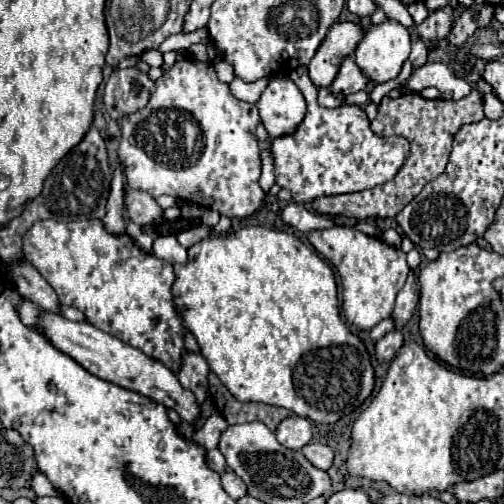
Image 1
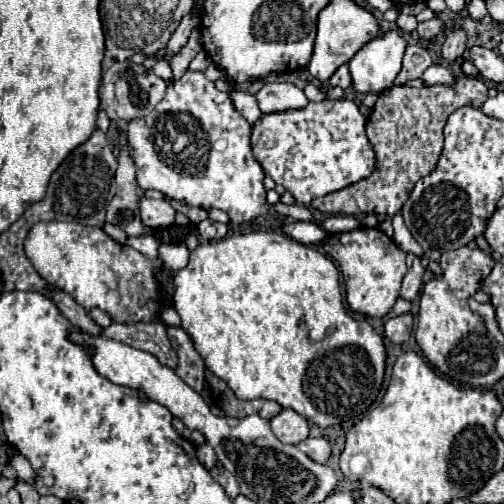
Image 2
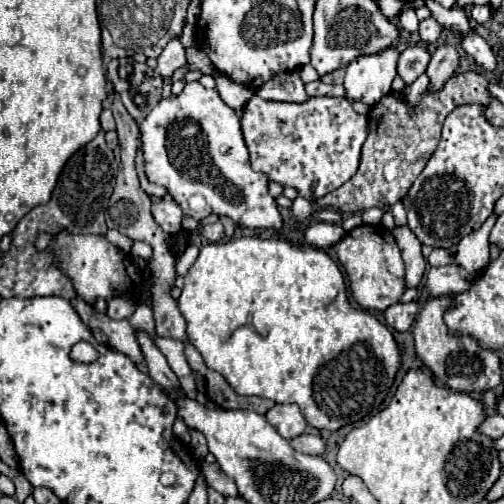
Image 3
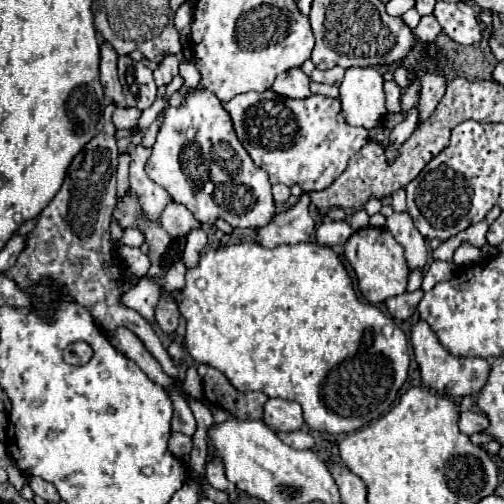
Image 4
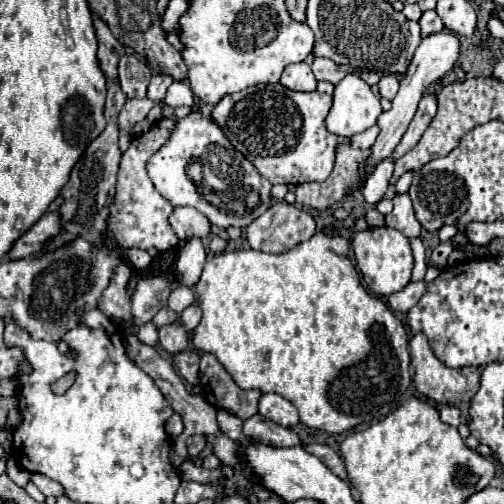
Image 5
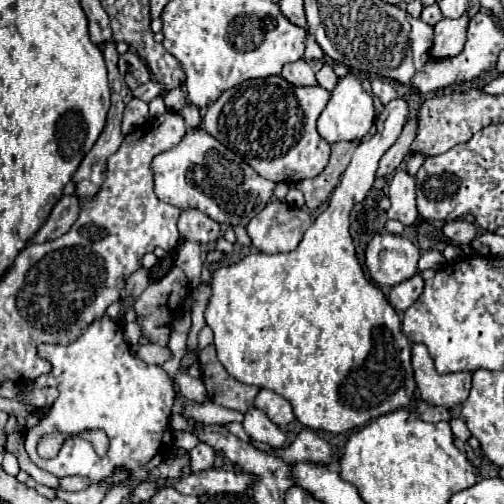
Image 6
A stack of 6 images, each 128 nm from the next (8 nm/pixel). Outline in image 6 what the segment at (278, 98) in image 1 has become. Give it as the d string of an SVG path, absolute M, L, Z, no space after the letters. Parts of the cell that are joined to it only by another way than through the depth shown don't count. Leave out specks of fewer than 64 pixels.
M296 60L296 62L286 64L282 68L282 78L288 80L290 84L294 84L294 86L314 86L314 84L318 84L314 80L312 66L306 60Z

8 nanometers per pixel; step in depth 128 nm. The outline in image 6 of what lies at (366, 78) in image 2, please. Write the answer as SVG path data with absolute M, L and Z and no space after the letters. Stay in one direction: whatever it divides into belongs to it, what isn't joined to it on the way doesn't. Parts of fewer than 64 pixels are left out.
M348 74L344 78L340 78L336 88L332 90L332 98L326 104L324 112L320 114L316 130L320 132L320 138L328 140L328 144L334 144L340 140L358 140L364 134L368 134L368 130L372 128L374 116L376 116L376 112L374 112L372 98L364 92L360 80L354 78L352 74Z

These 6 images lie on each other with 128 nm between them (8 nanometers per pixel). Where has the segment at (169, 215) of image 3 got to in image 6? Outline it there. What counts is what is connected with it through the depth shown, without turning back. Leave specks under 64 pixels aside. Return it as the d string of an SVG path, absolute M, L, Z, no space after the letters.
M184 210L178 220L178 230L184 240L198 244L212 244L222 236L222 226L200 210Z

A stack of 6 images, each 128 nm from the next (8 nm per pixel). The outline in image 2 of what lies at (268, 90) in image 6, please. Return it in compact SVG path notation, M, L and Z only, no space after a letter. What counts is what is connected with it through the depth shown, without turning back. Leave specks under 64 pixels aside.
M346 98L308 102L304 108L298 108L298 110L262 114L252 126L252 140L250 140L252 154L272 180L276 184L282 184L294 196L296 204L310 206L314 198L342 190L376 170L374 148L370 146L366 138L364 124L366 124L366 118L360 114L358 104Z

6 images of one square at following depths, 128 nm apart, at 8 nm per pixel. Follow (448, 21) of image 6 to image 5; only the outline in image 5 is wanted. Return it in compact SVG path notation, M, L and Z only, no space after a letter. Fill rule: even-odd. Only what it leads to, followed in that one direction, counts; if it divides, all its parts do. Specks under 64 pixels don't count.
M442 28L440 32L436 32L436 34L432 34L432 36L426 36L426 38L420 42L420 46L418 46L418 50L416 50L416 54L414 54L414 58L412 58L406 74L402 76L400 90L398 90L396 98L392 100L392 108L390 108L388 112L382 112L382 114L378 116L378 122L376 122L376 124L378 124L378 128L380 128L380 134L378 134L376 142L374 142L372 148L370 148L370 156L366 158L366 162L364 162L364 164L360 166L360 170L358 170L360 176L372 174L374 168L376 168L376 164L382 162L384 158L388 158L388 156L392 154L392 150L396 148L396 144L398 144L400 138L404 136L410 120L414 118L416 108L418 108L418 102L420 102L424 90L428 88L428 84L440 80L448 70L452 70L452 66L454 66L454 62L456 62L456 58L458 58L458 50L460 50L460 40L458 40L456 34L448 32L448 28ZM324 226L324 230L316 232L310 240L298 244L296 248L292 248L284 254L266 254L266 252L258 252L258 250L248 248L248 250L236 250L236 252L226 250L222 254L214 254L212 258L208 258L204 272L200 276L200 282L194 286L196 296L200 296L200 300L202 300L202 320L200 320L198 328L194 330L192 342L200 352L212 352L240 388L244 388L244 390L256 388L262 392L276 392L276 394L284 396L286 400L290 400L298 408L300 422L306 424L308 428L324 430L330 434L340 434L340 432L346 432L358 424L376 422L376 420L382 420L386 414L390 414L398 406L400 396L408 390L408 384L412 382L412 378L410 378L408 336L406 336L402 322L390 312L390 308L380 298L370 296L366 292L366 288L362 286L360 276L348 258L350 240L340 236L334 226Z

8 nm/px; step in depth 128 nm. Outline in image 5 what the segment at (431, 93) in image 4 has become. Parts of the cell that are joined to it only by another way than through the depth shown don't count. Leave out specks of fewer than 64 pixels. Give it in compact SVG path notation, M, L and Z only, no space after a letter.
M428 94L428 96L424 96L424 98L420 100L418 110L416 110L416 114L414 114L414 118L412 118L406 134L402 136L400 144L396 146L396 150L394 150L392 156L390 156L392 160L402 158L410 148L414 148L414 146L418 144L420 136L422 136L424 130L428 128L428 124L430 124L430 120L434 118L434 114L436 114L436 96L434 96L434 94Z

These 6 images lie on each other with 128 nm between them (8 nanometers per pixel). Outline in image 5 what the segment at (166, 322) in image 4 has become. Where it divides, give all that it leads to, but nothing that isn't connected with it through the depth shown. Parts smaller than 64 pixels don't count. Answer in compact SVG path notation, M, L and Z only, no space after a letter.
M176 324L160 328L160 346L164 350L180 352L188 348L188 342L190 342L190 332L186 328L176 326Z

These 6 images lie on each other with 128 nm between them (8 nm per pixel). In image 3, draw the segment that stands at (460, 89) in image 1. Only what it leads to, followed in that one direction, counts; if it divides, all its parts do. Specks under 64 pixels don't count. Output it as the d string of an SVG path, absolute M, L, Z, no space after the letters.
M422 74L422 76L412 84L412 86L408 86L408 88L406 88L406 92L404 92L404 94L406 94L406 98L408 98L408 104L410 104L410 106L420 104L420 96L422 96L422 92L426 90L428 82L430 82L430 80L428 80L428 76L426 76L426 74Z

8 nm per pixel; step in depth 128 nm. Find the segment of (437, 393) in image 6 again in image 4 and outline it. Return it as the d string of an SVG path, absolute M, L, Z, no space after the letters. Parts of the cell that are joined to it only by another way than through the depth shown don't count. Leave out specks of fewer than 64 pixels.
M420 320L412 328L410 342L412 342L412 348L414 348L414 358L418 362L422 382L428 388L456 398L456 396L476 394L484 386L484 382L488 378L488 372L490 372L490 364L484 358L456 358L456 356L452 356L448 350L442 348L436 334L432 332L432 328L424 320Z

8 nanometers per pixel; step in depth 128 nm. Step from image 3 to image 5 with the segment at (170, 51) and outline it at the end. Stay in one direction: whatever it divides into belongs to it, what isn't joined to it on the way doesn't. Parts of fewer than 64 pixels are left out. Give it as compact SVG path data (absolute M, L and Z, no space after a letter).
M166 74L154 76L154 78L150 80L150 84L148 84L148 98L150 98L150 100L156 100L156 102L162 102L164 96L166 96L168 86L170 86L172 82L174 82L174 80L172 80L170 76L166 76Z

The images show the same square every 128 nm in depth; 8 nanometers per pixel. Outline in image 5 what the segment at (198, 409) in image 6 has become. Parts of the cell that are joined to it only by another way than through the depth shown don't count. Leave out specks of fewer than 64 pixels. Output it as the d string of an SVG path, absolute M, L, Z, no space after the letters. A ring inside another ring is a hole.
M218 410L216 416L218 416L218 426L220 426L220 430L222 430L226 436L230 436L230 438L236 440L236 442L244 440L242 420L240 420L238 416L232 416L230 412L224 412L224 410ZM310 444L310 446L306 446L306 450L312 452L314 456L318 456L336 476L340 476L342 480L348 480L346 468L344 468L344 460L330 446L326 446L326 444Z

